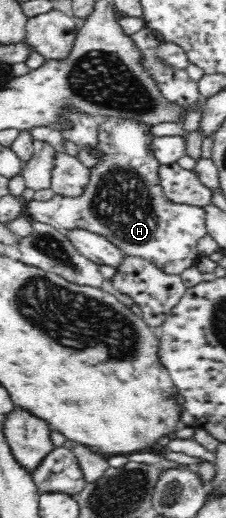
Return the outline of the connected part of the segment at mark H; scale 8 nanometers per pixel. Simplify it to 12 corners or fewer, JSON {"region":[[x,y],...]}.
{"region":[[100,116],[82,194],[24,201],[180,275],[205,208],[160,186],[152,125]]}

